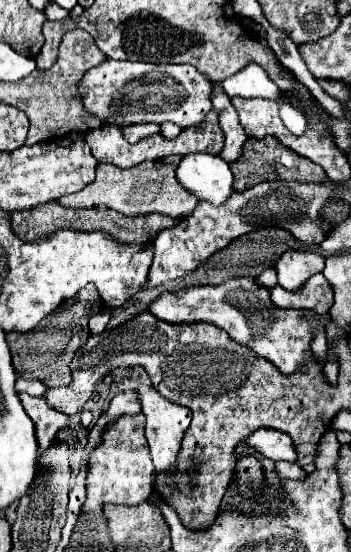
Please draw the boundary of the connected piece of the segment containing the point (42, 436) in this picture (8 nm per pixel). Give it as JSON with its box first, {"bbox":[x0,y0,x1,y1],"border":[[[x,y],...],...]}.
{"bbox":[18,393,70,451],"border":[[[18,393],[18,397],[24,405],[24,411],[34,421],[40,451],[46,451],[54,443],[56,433],[68,425],[70,417],[50,409],[42,397],[30,397],[28,393]]]}

